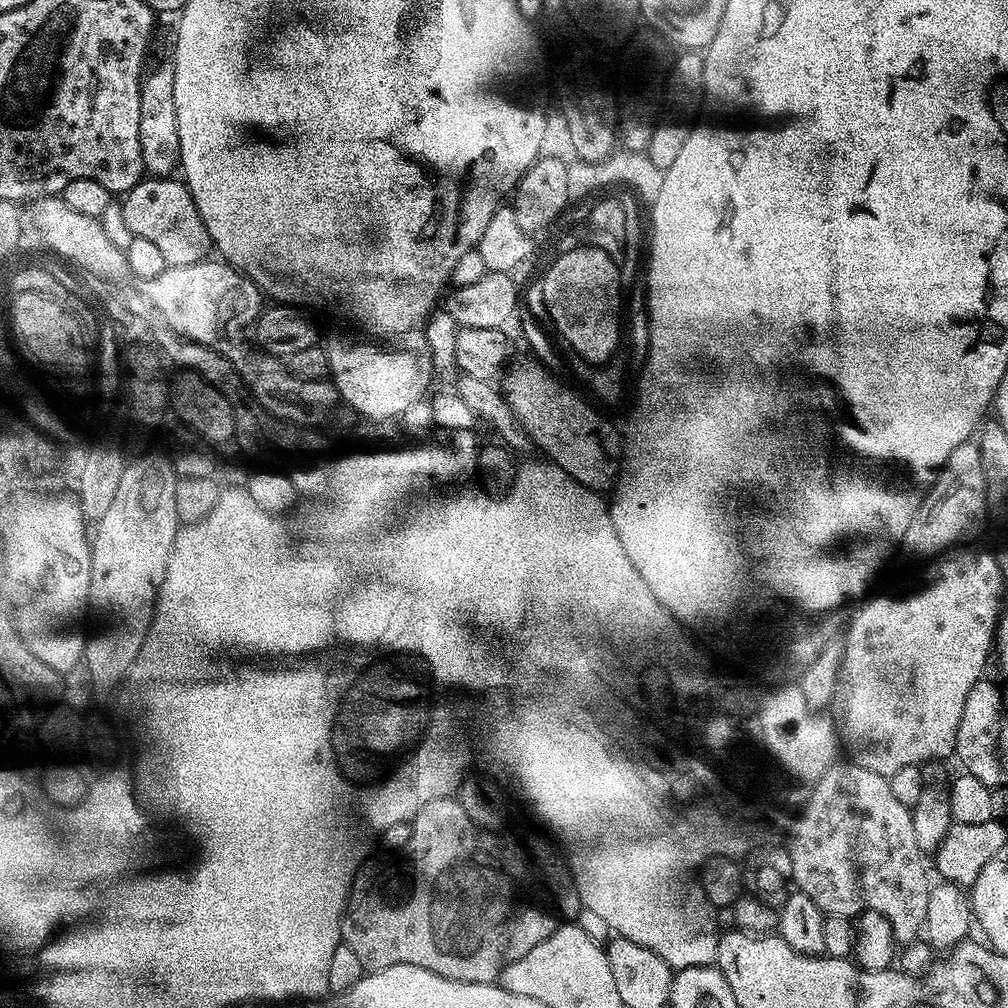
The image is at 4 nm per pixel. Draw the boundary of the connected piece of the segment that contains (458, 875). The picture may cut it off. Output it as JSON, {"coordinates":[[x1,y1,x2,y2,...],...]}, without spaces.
{"coordinates":[[439,800,426,806,410,821,412,833,410,838,398,850,373,854,356,869,348,884,348,892,344,895,344,907,340,909,340,917,336,919,336,942,354,959,357,973,377,972,386,966,410,966,420,968,424,972,436,976,439,980,449,980,459,984,488,984,495,981,498,970,502,966,510,966,530,946,538,946,538,942,546,942,550,934,562,928,573,927,584,911,582,898,578,898,578,890,574,890,574,878,570,878,570,870,566,870,566,862,558,854,554,842,537,832,517,831,515,834,491,836,476,830,466,822,462,810,450,800]]}

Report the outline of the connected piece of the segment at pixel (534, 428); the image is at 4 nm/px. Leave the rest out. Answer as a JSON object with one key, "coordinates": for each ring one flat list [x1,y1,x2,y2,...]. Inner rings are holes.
{"coordinates":[[514,364,503,377,502,397,519,422,520,429,535,447,537,444,545,452,543,455,551,463,566,470,570,478,582,482,582,486,587,488,607,489,613,483,622,460,621,433,616,433,611,422,603,420,586,401,579,400,570,389,563,388,543,364]]}

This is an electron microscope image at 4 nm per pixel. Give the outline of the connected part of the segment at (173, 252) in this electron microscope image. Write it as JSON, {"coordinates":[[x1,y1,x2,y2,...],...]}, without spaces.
{"coordinates":[[145,178,122,196,122,218,133,236,147,238,166,258,169,268,190,266,205,259,210,252,208,231,196,213,194,198,180,178]]}

